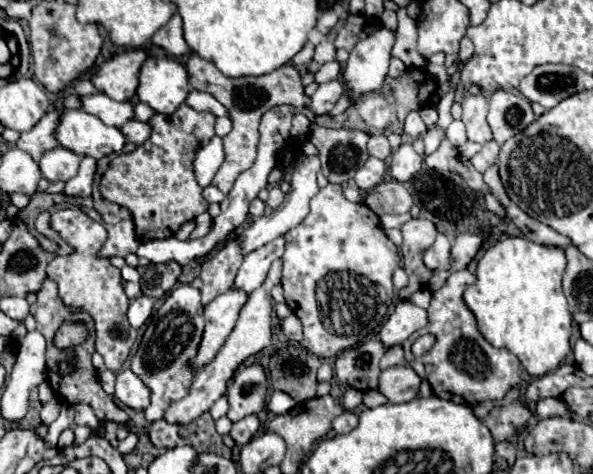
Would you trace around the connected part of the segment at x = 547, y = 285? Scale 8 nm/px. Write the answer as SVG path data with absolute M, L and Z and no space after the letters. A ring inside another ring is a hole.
M502 233L478 261L476 283L464 291L464 303L474 313L484 339L494 347L504 347L512 351L520 359L522 367L534 377L546 375L548 371L556 369L572 351L572 314L568 311L568 301L562 293L564 269L566 255L560 247L548 247L528 241L522 235Z

